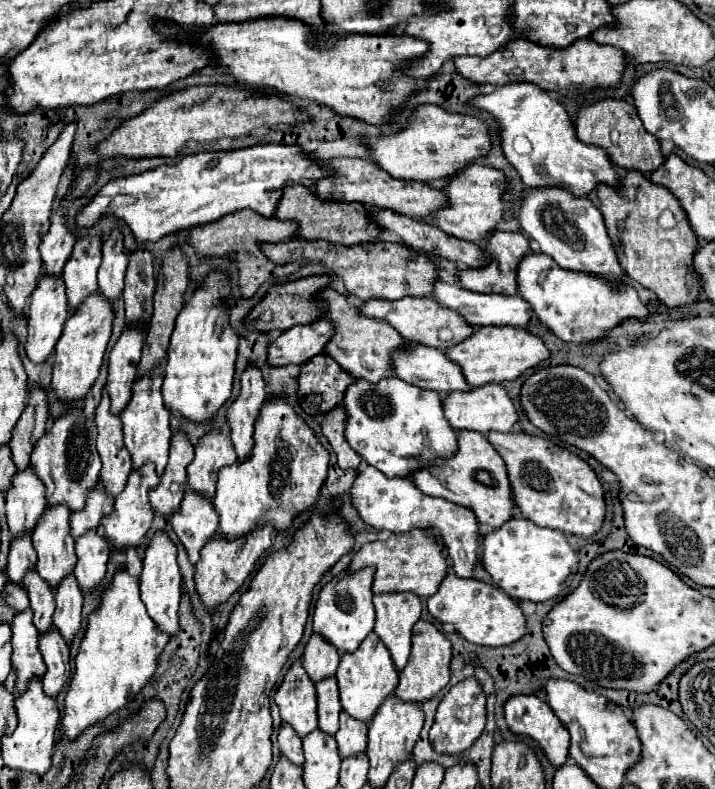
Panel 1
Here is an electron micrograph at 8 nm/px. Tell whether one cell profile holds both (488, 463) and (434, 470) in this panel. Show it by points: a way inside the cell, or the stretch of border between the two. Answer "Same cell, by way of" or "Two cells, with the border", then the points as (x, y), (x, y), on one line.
Same cell, by way of (462, 460)

